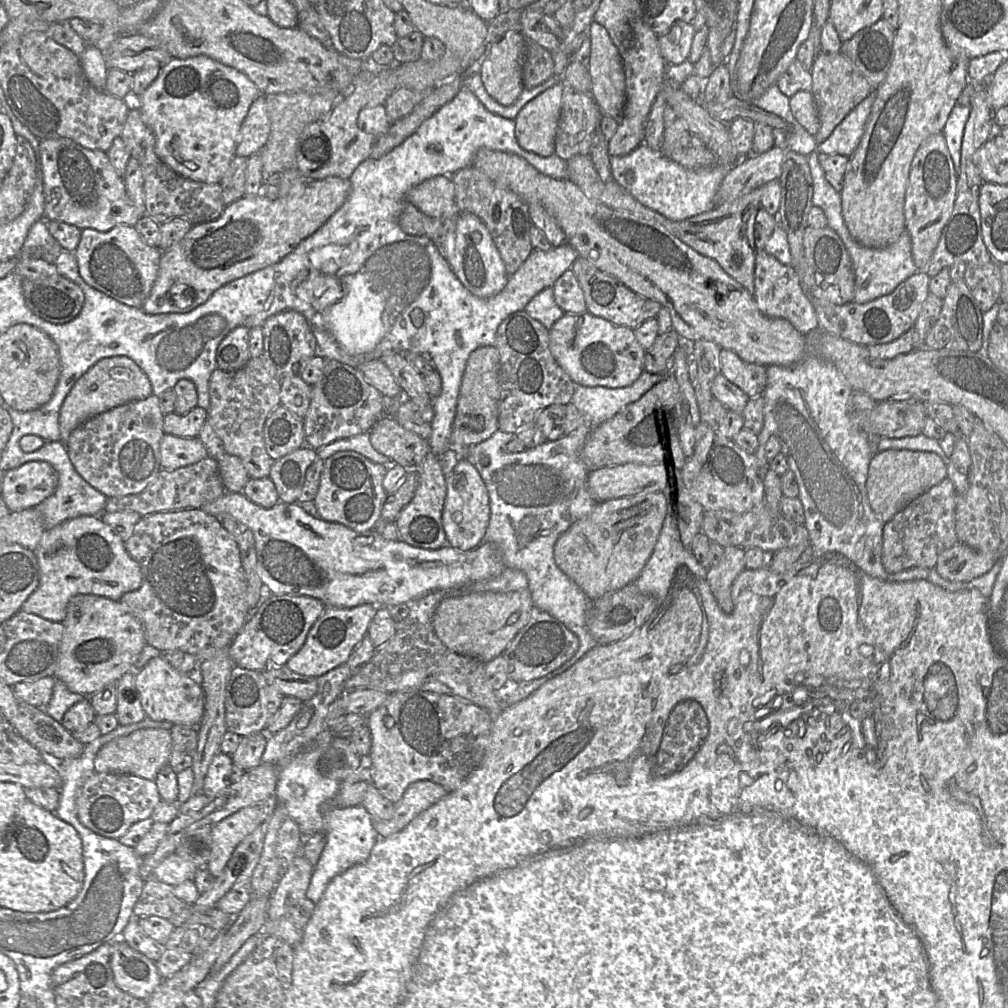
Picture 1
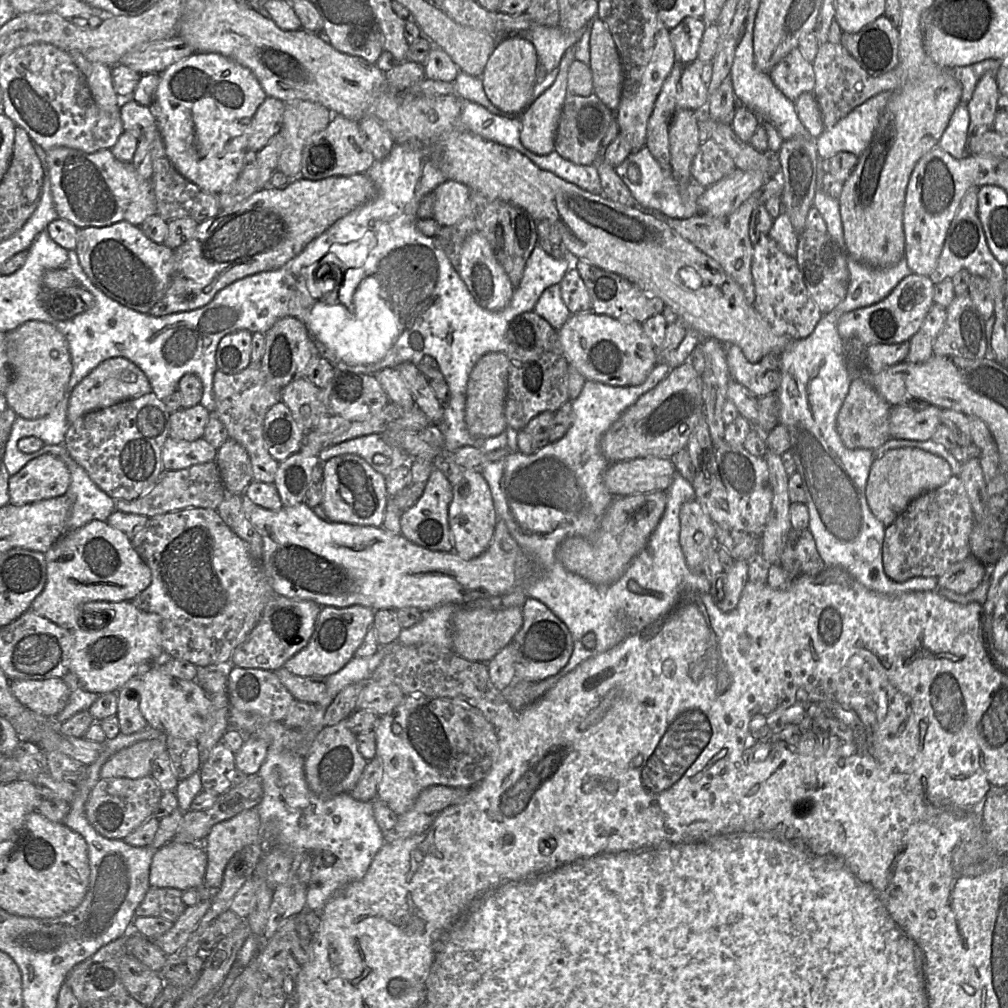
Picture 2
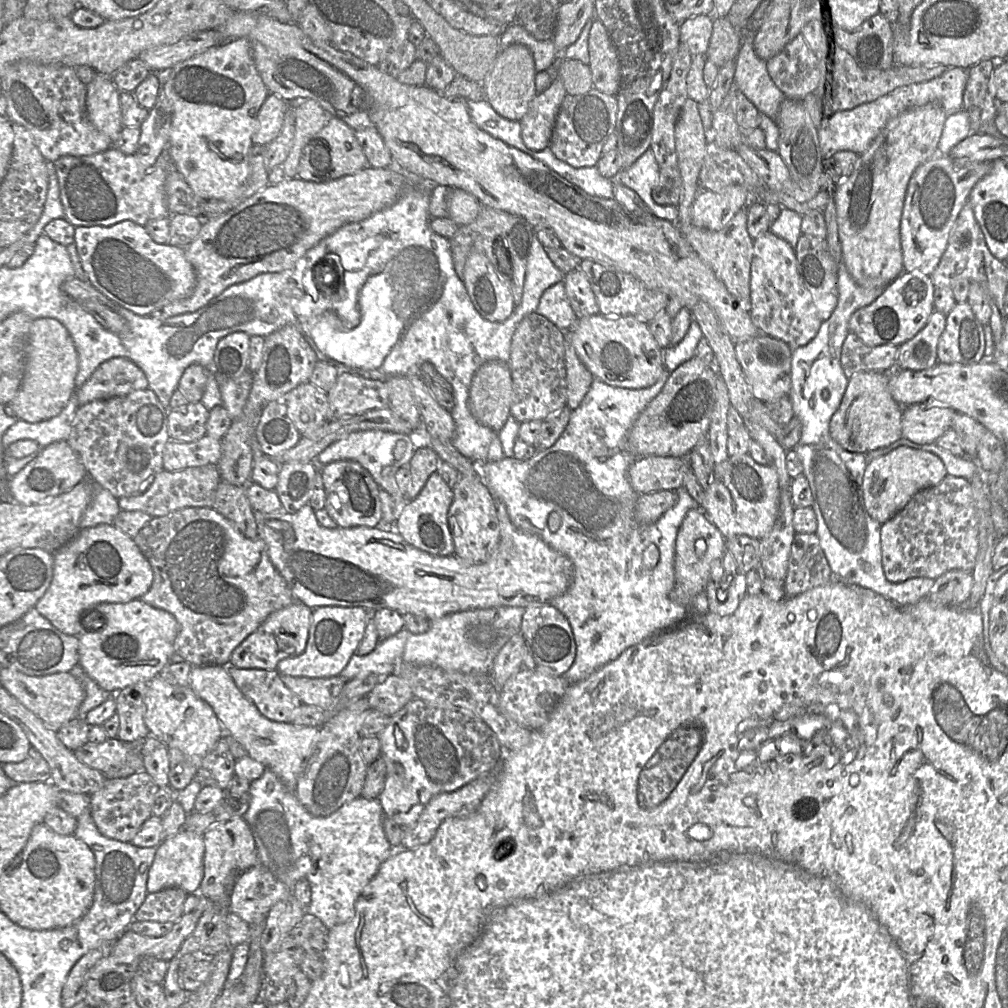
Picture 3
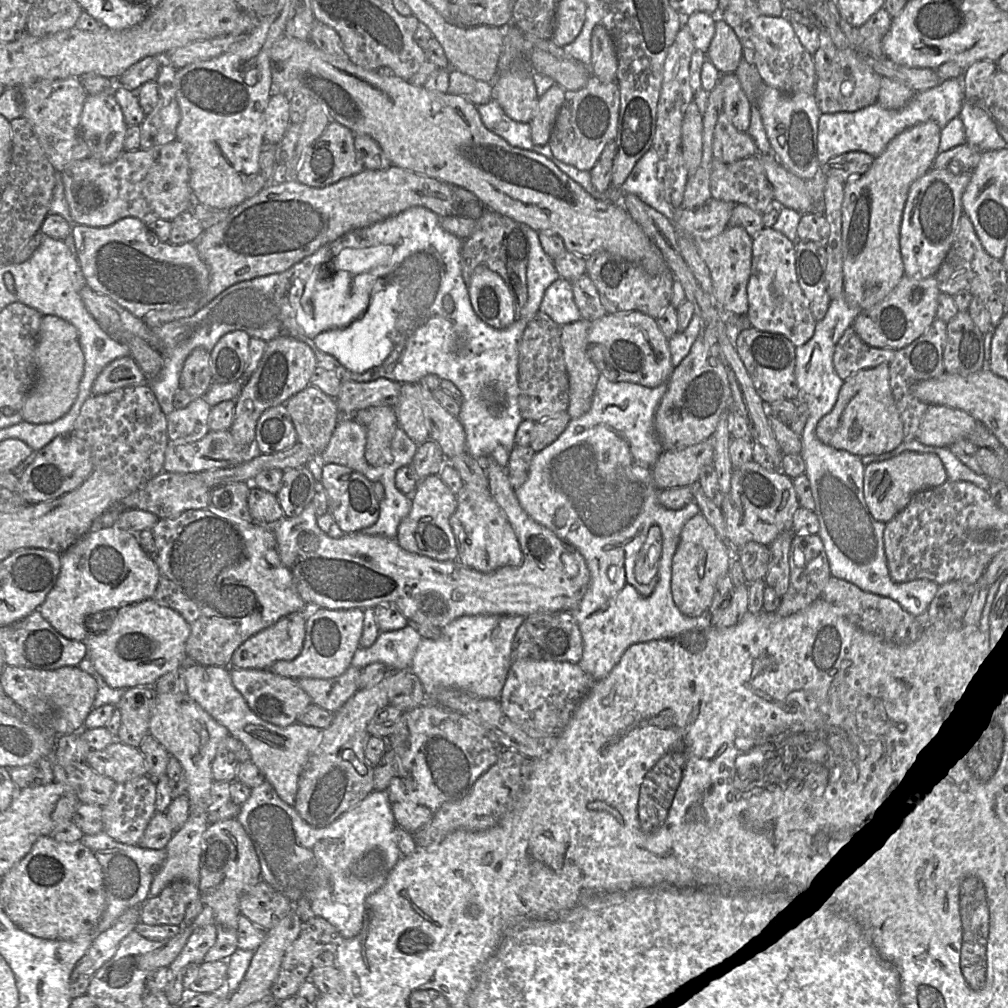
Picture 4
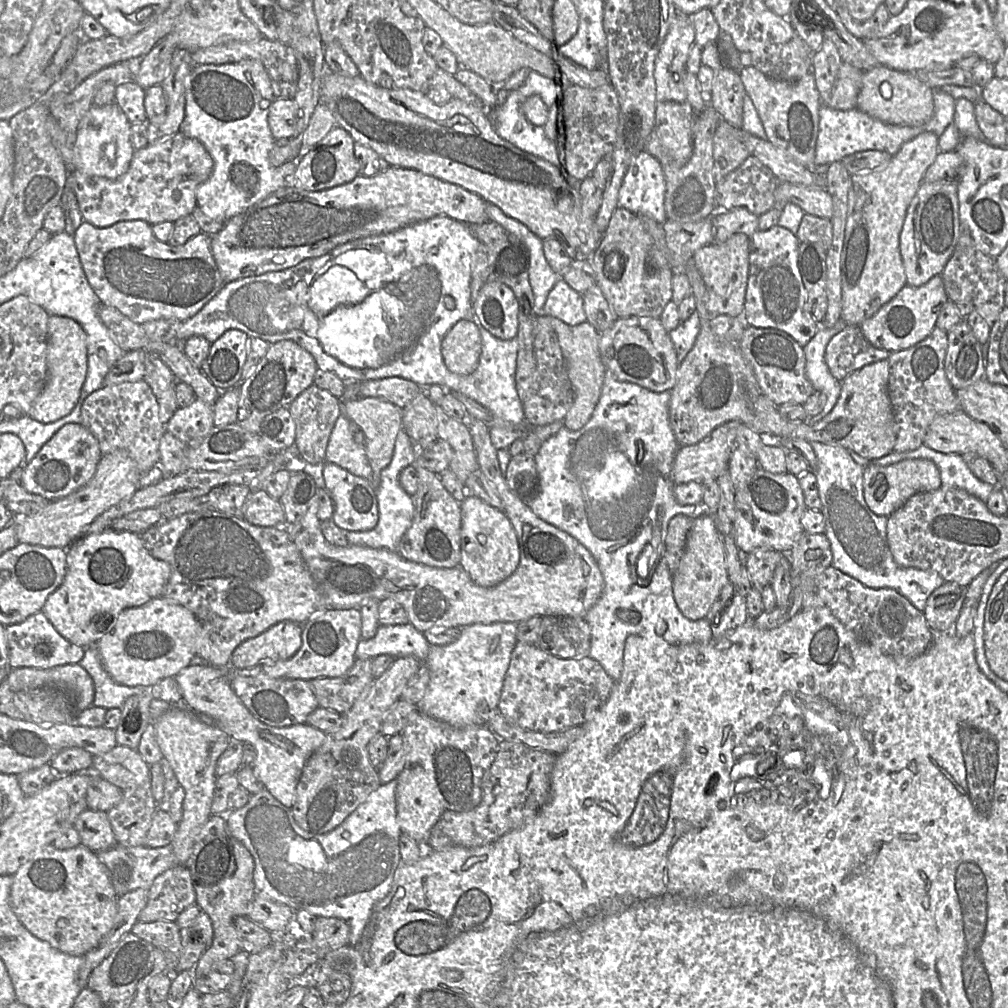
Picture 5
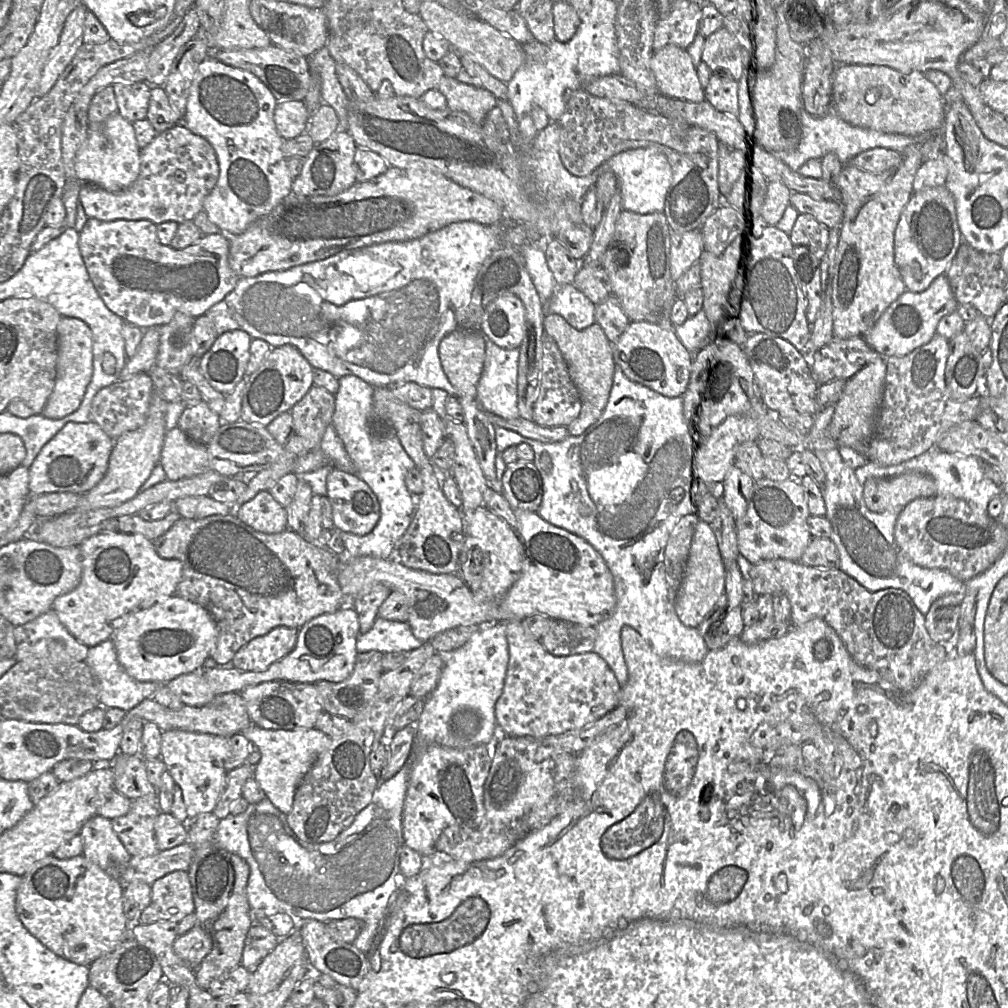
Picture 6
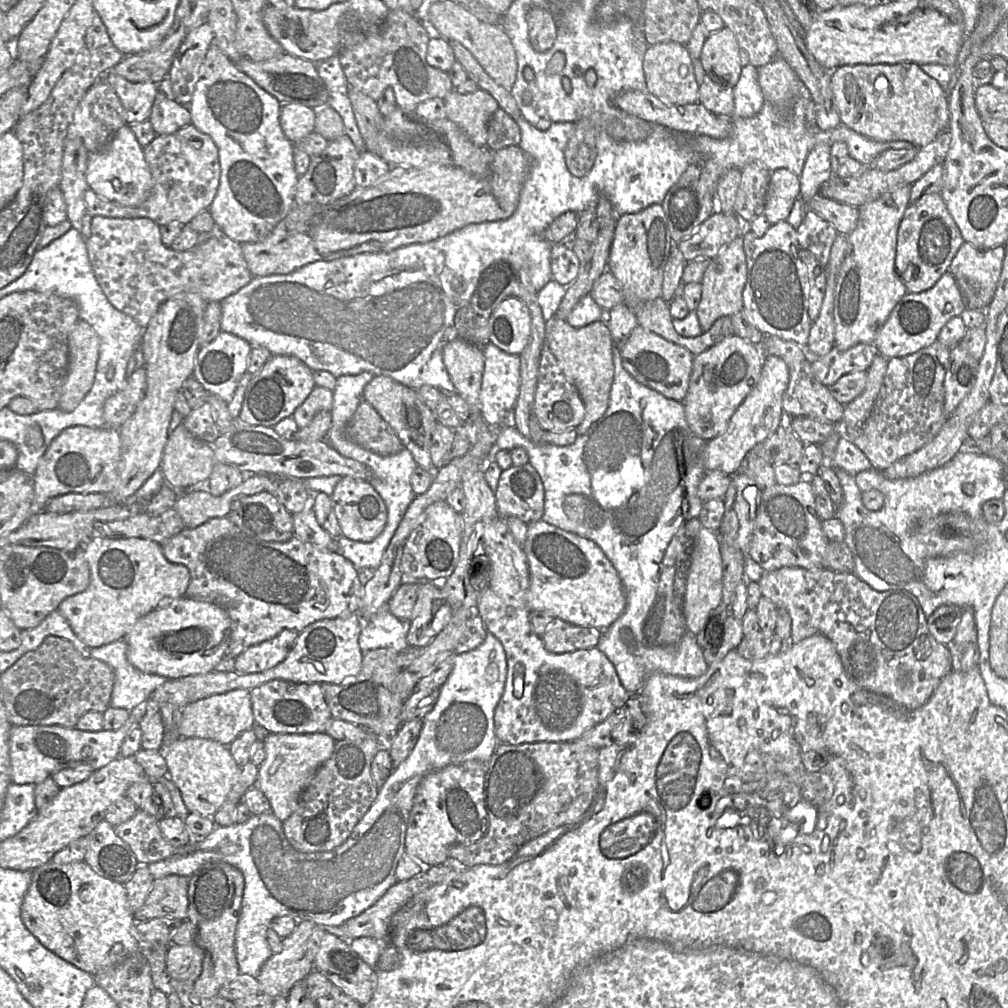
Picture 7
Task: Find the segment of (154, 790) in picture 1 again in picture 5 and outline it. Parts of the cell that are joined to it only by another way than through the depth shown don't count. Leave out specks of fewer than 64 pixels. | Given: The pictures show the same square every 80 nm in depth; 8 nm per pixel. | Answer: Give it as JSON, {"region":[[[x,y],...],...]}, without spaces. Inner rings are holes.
{"region":[[[150,784],[122,791],[121,801],[107,812],[112,831],[119,845],[144,846],[159,805],[153,798]]]}

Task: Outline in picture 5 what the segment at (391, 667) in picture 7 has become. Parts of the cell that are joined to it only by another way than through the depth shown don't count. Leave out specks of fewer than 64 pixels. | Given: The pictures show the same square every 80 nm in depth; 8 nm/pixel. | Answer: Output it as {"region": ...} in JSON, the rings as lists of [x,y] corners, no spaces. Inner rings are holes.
{"region":[[[356,658],[350,670],[341,677],[306,680],[320,707],[346,713],[374,679],[372,659]]]}

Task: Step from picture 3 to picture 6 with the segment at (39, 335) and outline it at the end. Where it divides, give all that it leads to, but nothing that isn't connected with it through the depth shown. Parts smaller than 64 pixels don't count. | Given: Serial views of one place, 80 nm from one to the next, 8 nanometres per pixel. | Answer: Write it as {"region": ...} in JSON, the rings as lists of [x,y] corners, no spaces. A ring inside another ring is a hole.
{"region":[[[64,316],[58,323],[57,374],[42,415],[49,419],[61,419],[75,412],[80,406],[93,375],[93,336],[89,326],[81,319]]]}

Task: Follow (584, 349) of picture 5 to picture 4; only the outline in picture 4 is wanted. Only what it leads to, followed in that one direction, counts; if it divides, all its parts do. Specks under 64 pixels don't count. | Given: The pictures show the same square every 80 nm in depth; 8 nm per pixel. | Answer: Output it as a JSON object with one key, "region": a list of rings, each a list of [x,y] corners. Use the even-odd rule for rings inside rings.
{"region":[[[579,320],[561,326],[561,346],[569,380],[569,405],[567,413],[571,419],[579,418],[591,407],[597,381],[601,375],[600,371],[587,355],[587,339],[591,322]]]}

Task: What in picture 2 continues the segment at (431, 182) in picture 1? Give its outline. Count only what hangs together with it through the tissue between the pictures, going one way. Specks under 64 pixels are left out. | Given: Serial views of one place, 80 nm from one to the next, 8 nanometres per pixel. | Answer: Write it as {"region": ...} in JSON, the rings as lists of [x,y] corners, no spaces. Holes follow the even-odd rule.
{"region":[[[446,179],[434,190],[432,218],[440,225],[453,225],[469,212],[470,188],[465,184]]]}

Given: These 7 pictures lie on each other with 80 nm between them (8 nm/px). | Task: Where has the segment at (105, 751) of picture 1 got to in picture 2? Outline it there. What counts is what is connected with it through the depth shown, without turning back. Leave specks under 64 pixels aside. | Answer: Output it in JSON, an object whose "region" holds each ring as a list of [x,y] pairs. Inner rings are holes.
{"region":[[[144,740],[124,748],[109,758],[100,770],[100,779],[139,779],[151,776],[152,761],[167,750],[166,741]]]}

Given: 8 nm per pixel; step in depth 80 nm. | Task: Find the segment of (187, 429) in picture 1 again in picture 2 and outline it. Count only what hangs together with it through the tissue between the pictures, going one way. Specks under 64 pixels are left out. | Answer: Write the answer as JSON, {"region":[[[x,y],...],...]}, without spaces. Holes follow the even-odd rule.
{"region":[[[200,403],[170,414],[169,437],[180,441],[195,441],[204,435],[210,412]]]}

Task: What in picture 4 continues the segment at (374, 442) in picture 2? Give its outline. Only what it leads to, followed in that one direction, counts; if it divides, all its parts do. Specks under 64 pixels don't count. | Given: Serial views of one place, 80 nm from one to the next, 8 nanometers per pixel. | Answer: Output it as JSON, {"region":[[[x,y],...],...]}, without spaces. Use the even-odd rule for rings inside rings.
{"region":[[[342,417],[332,434],[326,449],[318,457],[312,457],[306,467],[319,482],[325,463],[347,466],[367,477],[372,483],[378,482],[385,471],[383,466],[372,466],[365,458],[366,428],[350,417]]]}

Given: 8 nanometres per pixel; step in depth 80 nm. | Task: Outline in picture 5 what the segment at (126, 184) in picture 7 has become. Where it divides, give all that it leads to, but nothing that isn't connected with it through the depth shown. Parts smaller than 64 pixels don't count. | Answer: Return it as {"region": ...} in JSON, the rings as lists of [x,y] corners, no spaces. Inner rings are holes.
{"region":[[[116,103],[105,106],[92,105],[79,123],[74,145],[74,169],[92,176],[117,179],[129,169],[135,149],[131,142],[131,126],[125,113]]]}

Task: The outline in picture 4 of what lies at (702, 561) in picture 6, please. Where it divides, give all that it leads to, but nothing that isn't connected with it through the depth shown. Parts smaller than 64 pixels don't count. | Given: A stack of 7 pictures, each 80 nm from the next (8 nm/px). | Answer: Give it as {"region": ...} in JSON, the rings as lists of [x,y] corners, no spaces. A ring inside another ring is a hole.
{"region":[[[699,512],[688,520],[680,533],[680,541],[673,557],[671,591],[678,609],[689,617],[698,617],[712,604],[718,579],[728,574],[731,551],[718,536],[714,527]]]}

